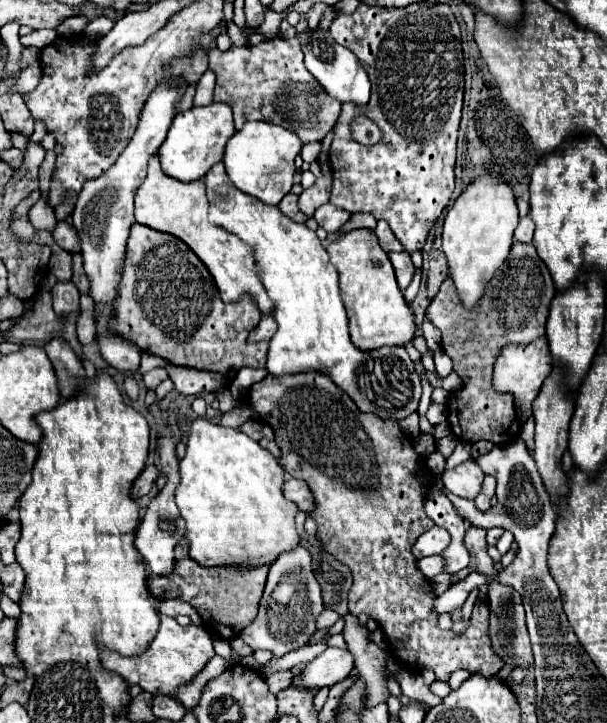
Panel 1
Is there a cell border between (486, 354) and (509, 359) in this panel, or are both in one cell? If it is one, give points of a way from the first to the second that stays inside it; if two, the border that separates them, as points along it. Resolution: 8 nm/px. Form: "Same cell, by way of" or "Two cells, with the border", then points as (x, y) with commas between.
Two cells, with the border (493, 384), (493, 368), (496, 359), (500, 356), (500, 353), (502, 352), (502, 349), (504, 347), (509, 346), (509, 344), (524, 346), (532, 343)

